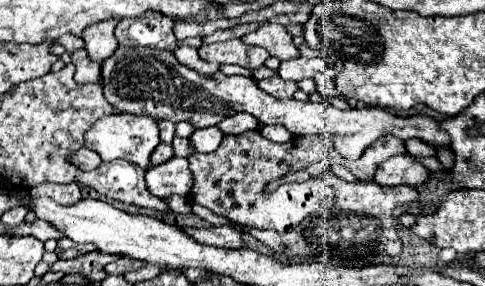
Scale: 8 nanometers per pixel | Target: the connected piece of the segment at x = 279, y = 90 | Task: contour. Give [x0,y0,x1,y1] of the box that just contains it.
[258,76,298,98]

